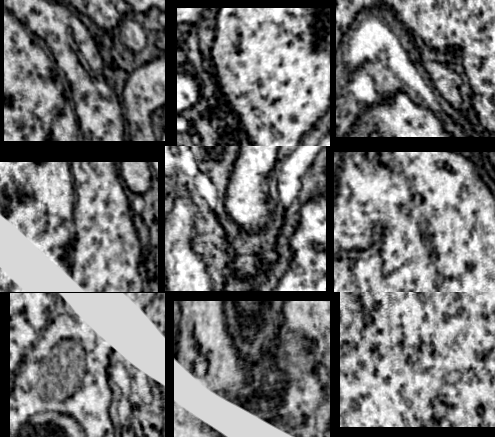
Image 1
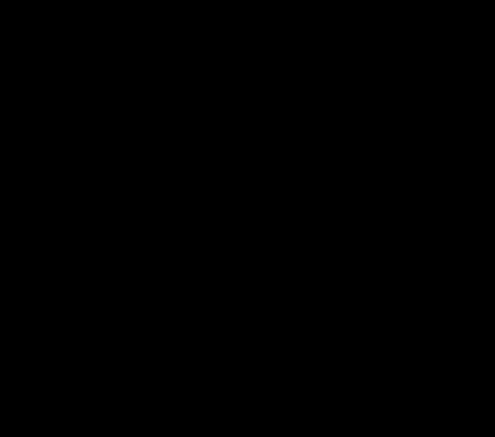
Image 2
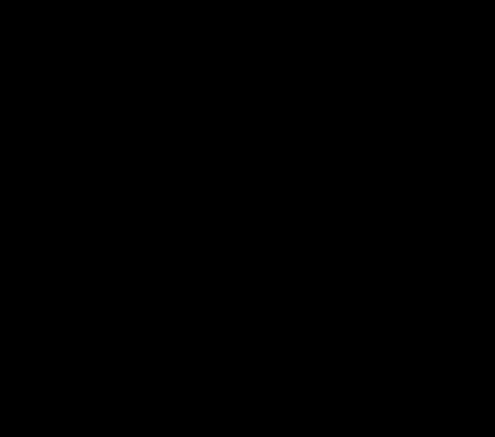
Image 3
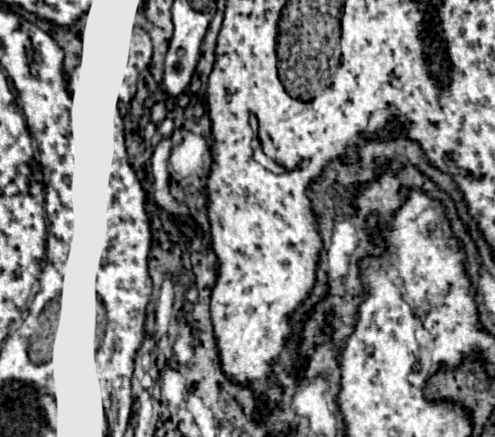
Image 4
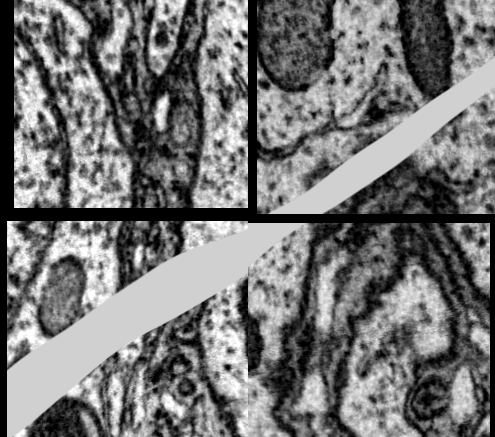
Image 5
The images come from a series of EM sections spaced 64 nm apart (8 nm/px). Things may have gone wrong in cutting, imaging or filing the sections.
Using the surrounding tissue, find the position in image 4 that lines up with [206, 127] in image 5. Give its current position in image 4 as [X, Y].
[211, 149]

